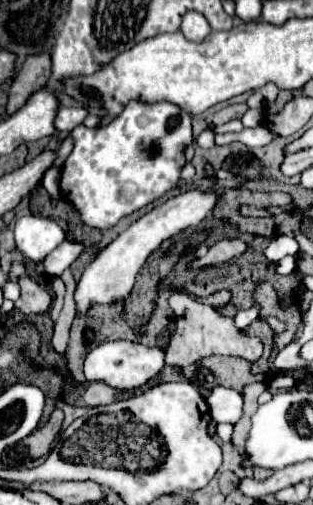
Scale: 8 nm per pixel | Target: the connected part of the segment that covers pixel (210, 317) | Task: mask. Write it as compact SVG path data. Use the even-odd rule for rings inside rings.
M172 292L168 302L176 314L176 332L166 348L168 366L182 368L182 366L194 364L206 356L212 356L212 354L240 356L240 358L252 360L252 362L256 362L262 356L262 342L256 336L246 336L242 330L238 330L234 326L232 318L220 316L212 306L192 300L186 292Z

